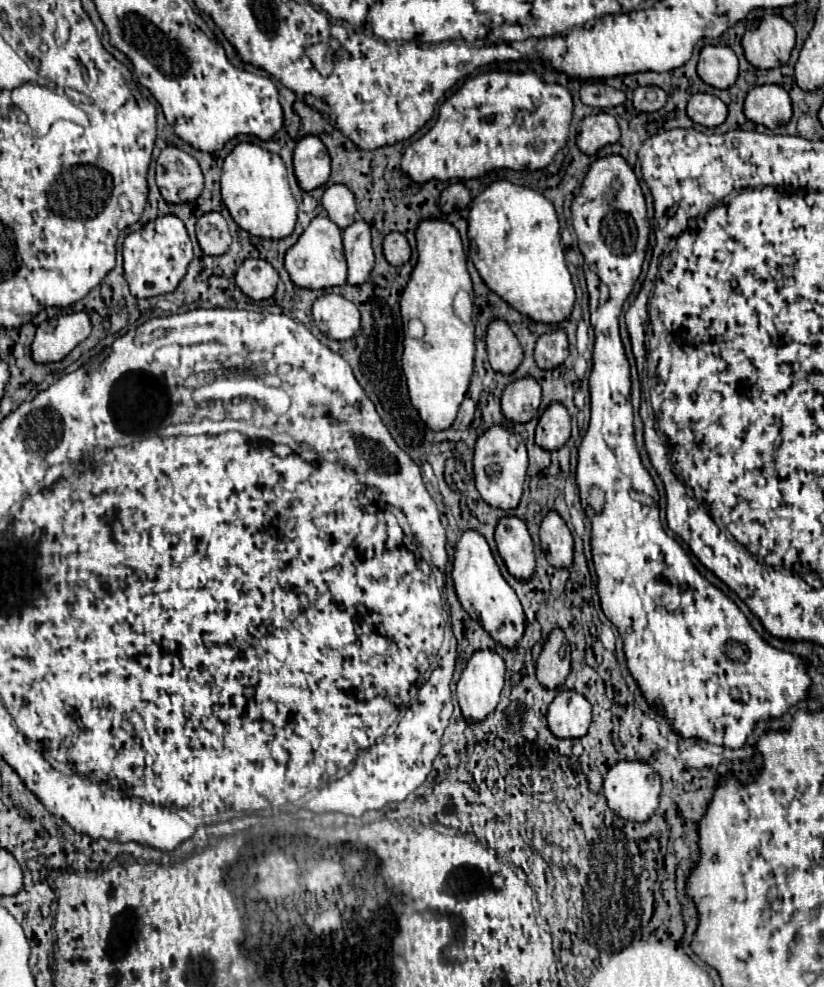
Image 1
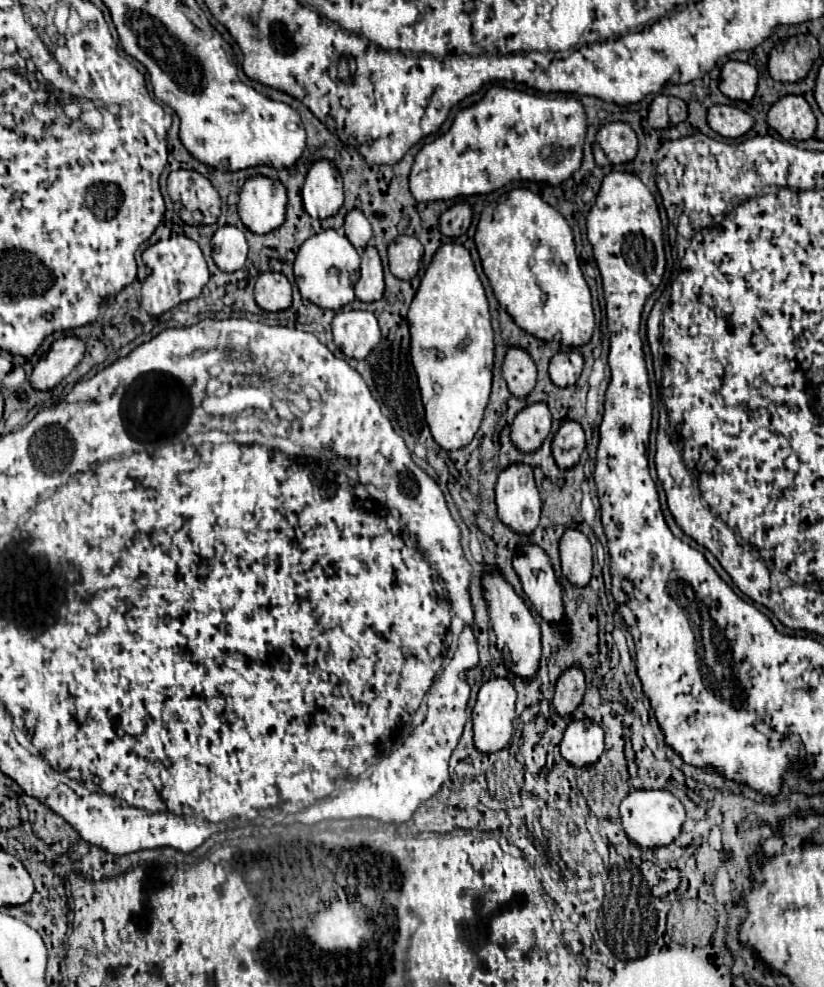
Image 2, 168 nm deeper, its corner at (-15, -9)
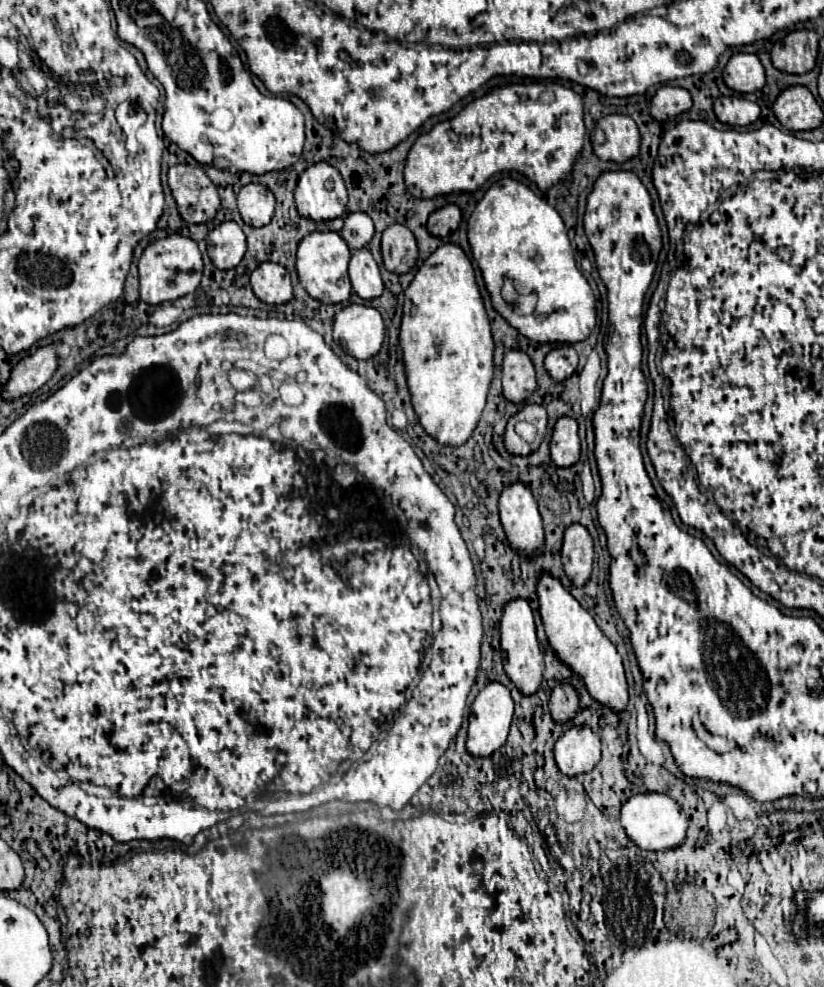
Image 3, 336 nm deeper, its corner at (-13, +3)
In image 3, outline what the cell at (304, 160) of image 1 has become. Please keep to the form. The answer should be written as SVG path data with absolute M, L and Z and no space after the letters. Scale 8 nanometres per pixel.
M315 163L303 171L295 187L295 205L301 217L331 221L345 213L347 191L335 167Z

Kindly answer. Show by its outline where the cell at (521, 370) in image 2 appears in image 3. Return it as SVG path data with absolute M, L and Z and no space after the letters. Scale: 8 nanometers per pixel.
M507 351L503 359L503 397L511 403L527 401L537 383L531 359L523 351Z

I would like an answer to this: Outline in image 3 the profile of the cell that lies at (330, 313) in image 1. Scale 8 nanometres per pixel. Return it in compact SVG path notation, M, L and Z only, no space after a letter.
M347 305L333 319L333 339L357 361L371 359L385 339L383 317L369 305Z

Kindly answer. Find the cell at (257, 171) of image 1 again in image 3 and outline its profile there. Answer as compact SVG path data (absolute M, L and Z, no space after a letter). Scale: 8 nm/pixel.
M251 183L239 191L237 205L239 205L239 213L247 225L263 227L273 217L275 197L267 187L263 187L259 183Z

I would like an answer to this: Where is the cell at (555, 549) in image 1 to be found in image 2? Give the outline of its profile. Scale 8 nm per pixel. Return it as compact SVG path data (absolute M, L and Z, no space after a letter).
M567 529L559 541L559 555L563 565L563 575L577 587L585 587L591 579L591 543L577 531Z

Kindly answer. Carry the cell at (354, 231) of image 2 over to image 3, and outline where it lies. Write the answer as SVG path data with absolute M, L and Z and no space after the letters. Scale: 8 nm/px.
M353 213L345 217L345 227L341 229L341 237L345 239L351 251L363 249L373 237L373 221L365 213Z

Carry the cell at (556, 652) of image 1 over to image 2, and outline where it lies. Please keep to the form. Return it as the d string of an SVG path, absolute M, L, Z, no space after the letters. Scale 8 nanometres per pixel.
M569 667L567 671L561 673L555 685L555 697L553 705L559 715L571 715L577 705L581 703L585 693L585 675L579 667Z

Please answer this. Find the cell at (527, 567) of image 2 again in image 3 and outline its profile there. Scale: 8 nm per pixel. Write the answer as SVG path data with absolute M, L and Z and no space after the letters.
M543 573L537 585L537 595L539 595L539 613L545 625L549 647L555 651L557 659L581 677L589 695L597 703L609 707L615 713L625 711L629 701L627 679L621 655L617 653L615 645L603 635L603 631L597 627L587 609L579 605L579 601L561 585L559 579Z

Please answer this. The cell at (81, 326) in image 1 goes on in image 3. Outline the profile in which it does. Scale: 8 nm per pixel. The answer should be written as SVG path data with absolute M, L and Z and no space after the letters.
M53 345L39 347L33 355L23 357L11 369L9 381L1 387L1 397L5 401L19 399L27 393L41 389L57 369L57 353Z

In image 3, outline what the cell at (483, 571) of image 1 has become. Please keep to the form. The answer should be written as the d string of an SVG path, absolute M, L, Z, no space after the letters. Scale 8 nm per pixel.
M513 599L513 603L507 603L503 609L503 619L499 629L501 629L501 651L507 677L523 695L533 695L543 681L543 653L539 649L539 641L535 635L535 623L529 603L525 603L525 599Z

